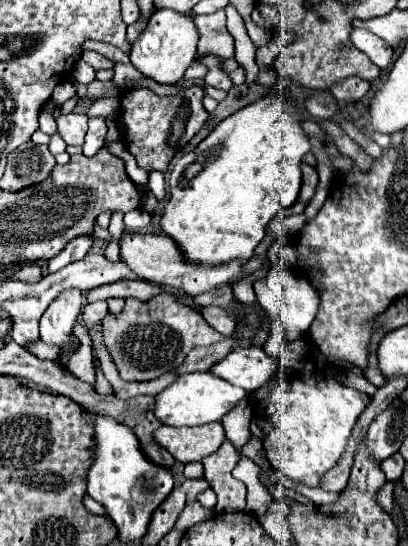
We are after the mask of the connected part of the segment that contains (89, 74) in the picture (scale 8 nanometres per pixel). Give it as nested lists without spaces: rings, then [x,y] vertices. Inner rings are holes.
[[[81,58],[77,60],[72,75],[79,83],[86,86],[96,79],[96,71]]]

